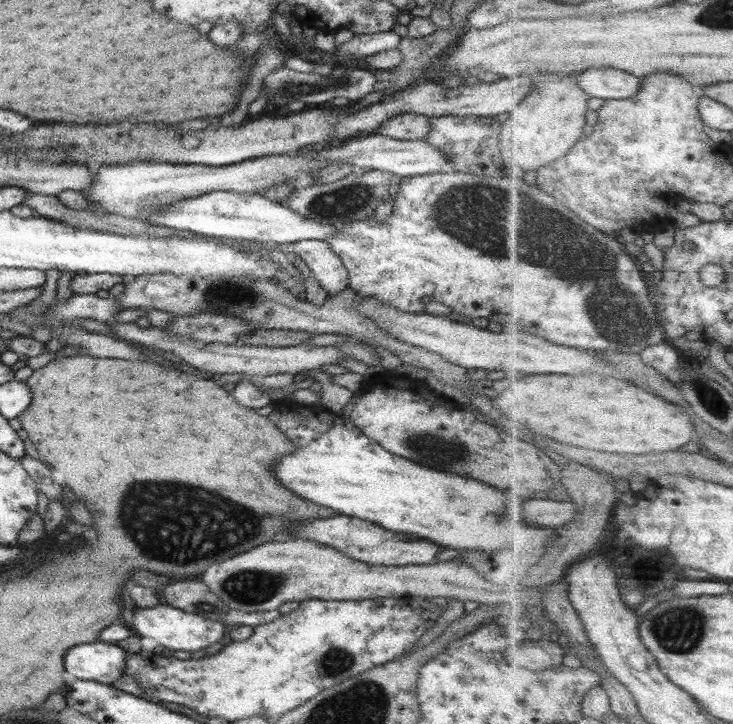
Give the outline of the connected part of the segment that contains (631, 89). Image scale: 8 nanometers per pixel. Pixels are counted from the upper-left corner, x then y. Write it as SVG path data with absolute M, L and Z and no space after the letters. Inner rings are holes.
M614 67L591 68L574 77L592 97L606 101L632 98L642 90L642 79L638 75Z

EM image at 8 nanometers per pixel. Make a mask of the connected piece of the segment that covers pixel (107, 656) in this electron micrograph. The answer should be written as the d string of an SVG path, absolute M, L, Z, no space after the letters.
M94 642L70 648L64 666L77 679L110 685L124 674L126 656L126 650L117 644Z

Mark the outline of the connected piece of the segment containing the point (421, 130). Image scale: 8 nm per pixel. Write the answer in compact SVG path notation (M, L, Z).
M409 111L394 114L392 118L386 119L386 122L382 122L376 132L403 141L424 140L430 132L430 117Z

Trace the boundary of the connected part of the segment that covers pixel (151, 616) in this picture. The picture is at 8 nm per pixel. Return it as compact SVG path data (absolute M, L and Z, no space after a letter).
M158 604L154 608L139 608L133 614L132 623L128 626L132 628L134 634L141 637L154 638L160 646L165 646L171 650L176 650L178 654L186 654L194 652L200 655L207 646L212 646L216 642L220 642L224 638L225 624L220 621L204 618L199 614L189 613L180 610L168 604Z

